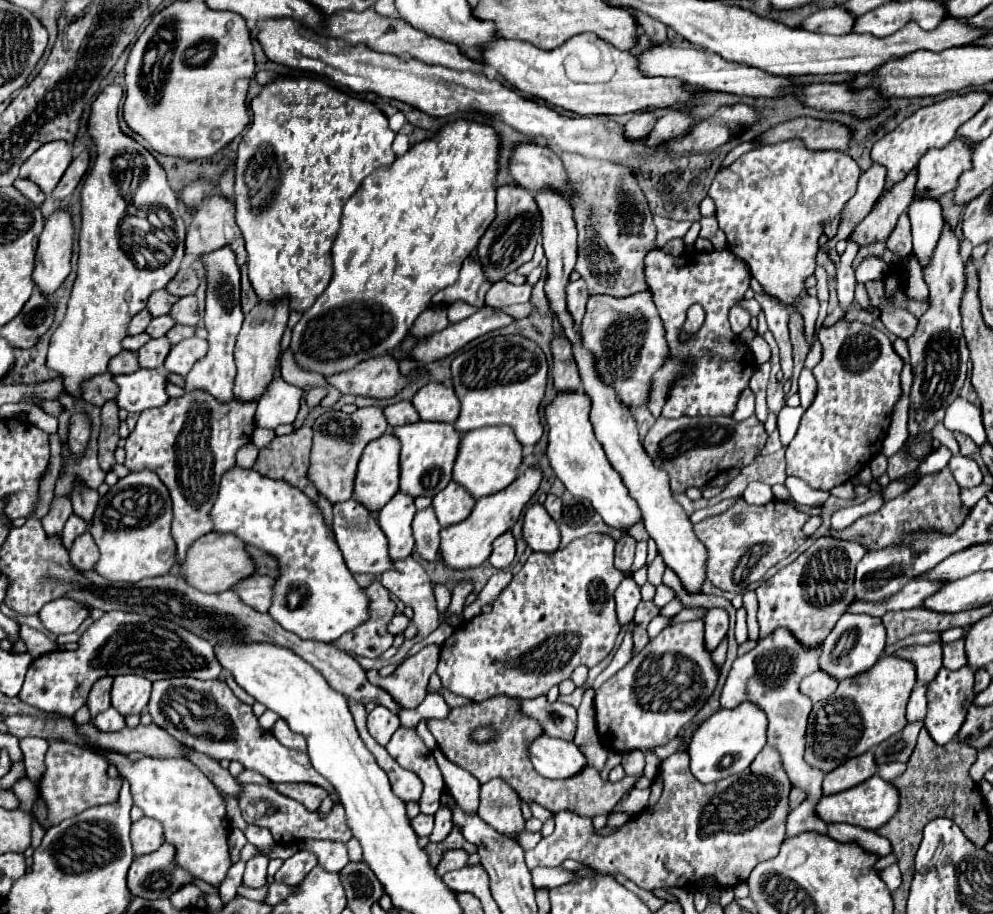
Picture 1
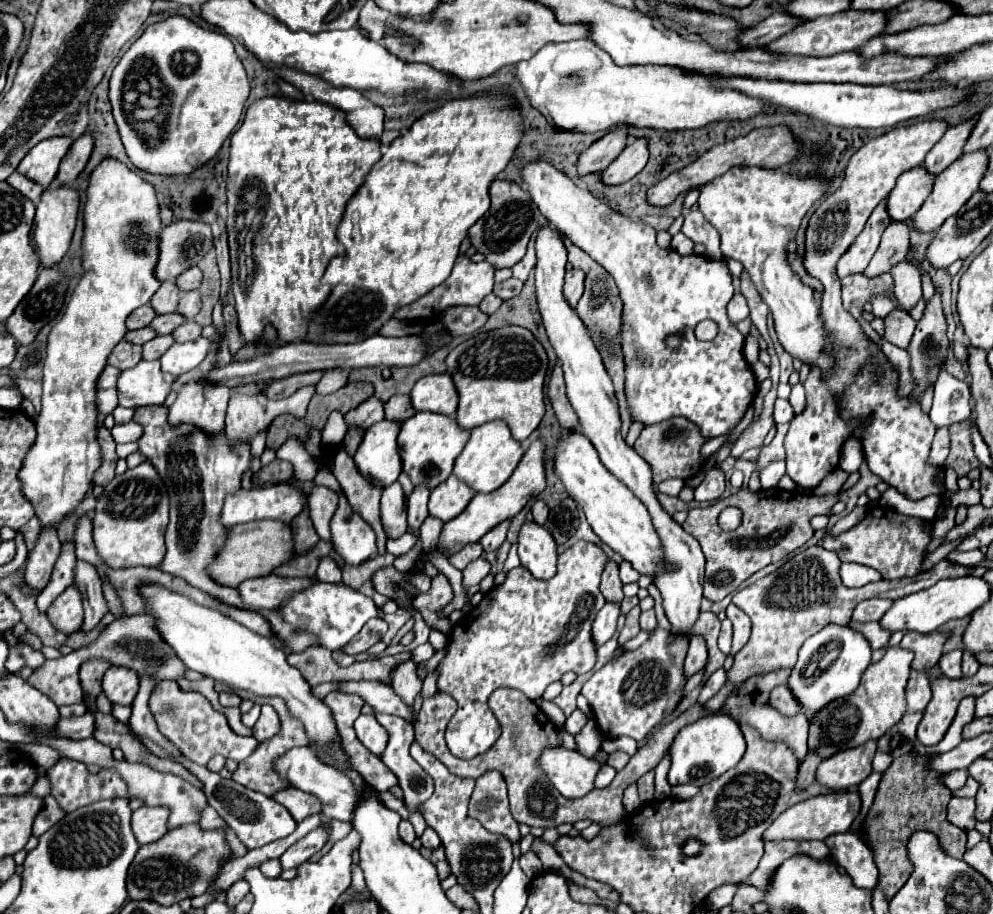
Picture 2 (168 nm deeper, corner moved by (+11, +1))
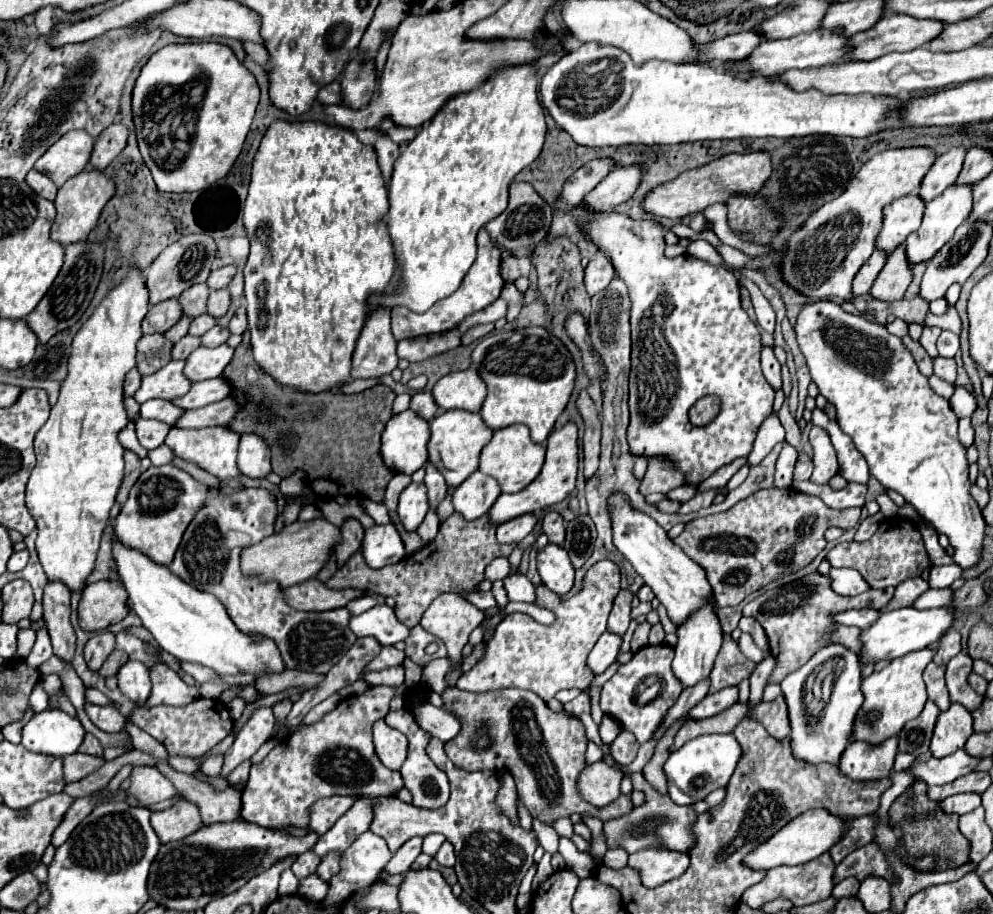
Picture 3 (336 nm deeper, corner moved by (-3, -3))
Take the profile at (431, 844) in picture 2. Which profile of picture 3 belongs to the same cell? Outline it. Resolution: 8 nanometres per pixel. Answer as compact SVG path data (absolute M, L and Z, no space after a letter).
M444 841L442 847L440 847L440 851L436 853L434 859L436 859L440 865L452 867L452 865L454 865L454 847L452 847L448 841Z

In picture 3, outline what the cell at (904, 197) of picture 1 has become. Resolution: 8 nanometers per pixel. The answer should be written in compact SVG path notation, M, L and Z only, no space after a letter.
M876 249L870 255L870 259L862 265L862 269L854 277L854 295L866 295L870 291L872 283L876 281L878 273L882 271L886 259L888 259L888 255L884 251L880 251L880 249Z

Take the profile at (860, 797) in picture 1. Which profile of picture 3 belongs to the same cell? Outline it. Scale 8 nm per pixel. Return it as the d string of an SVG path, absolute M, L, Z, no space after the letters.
M810 809L806 813L802 813L800 817L796 817L794 821L790 821L786 827L782 827L778 833L774 833L766 843L762 843L758 849L754 849L744 863L750 869L772 869L778 865L798 865L798 863L808 863L810 859L826 853L832 845L836 845L836 841L842 839L842 835L846 833L850 819L838 817L834 813L830 813L828 809Z

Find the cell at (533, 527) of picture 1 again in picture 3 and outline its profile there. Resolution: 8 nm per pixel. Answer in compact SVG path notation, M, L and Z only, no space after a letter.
M548 543L544 549L538 549L538 573L542 583L558 595L566 595L574 585L574 567L568 553L556 545Z

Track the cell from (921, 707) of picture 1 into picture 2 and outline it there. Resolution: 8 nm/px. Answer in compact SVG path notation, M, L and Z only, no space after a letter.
M910 671L910 681L906 687L906 701L908 701L908 711L924 711L926 705L930 703L932 691L930 691L930 679L926 673L920 671Z

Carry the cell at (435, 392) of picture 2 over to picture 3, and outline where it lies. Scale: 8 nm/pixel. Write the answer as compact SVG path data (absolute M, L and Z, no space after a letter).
M466 369L442 377L434 385L432 397L442 411L464 409L476 413L486 397L486 385L482 385L474 369Z

